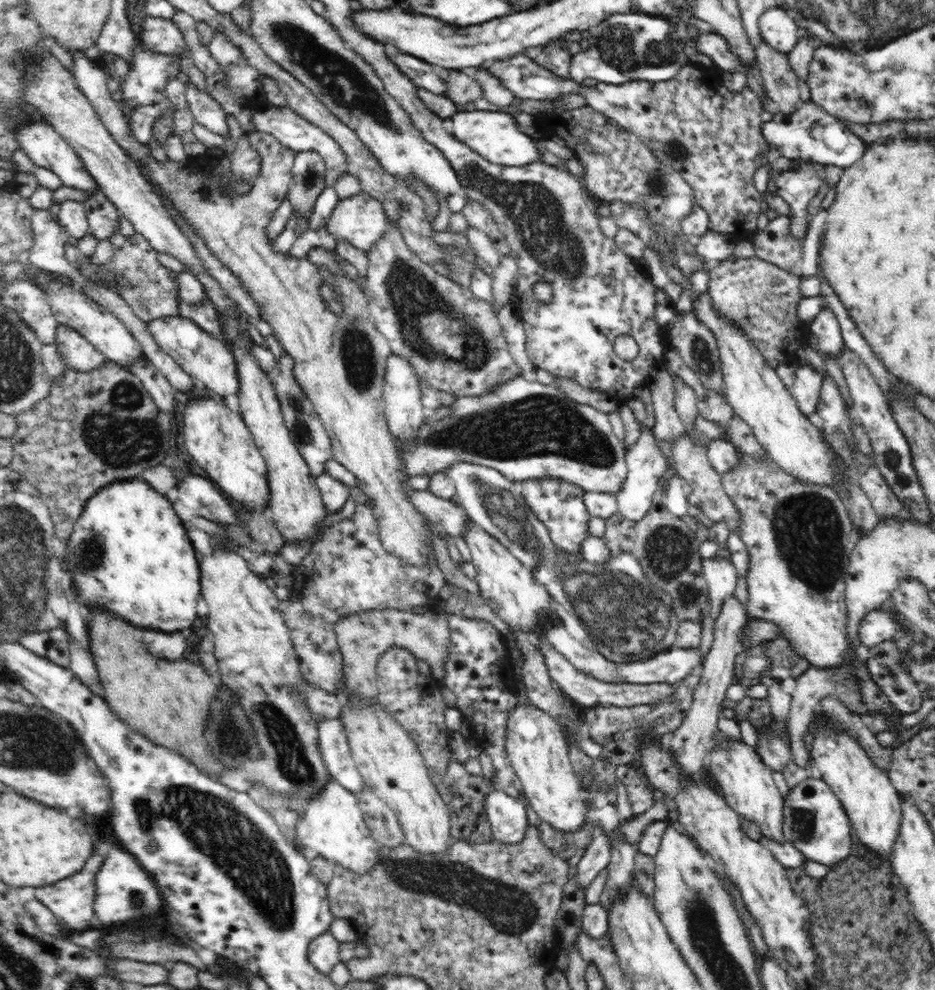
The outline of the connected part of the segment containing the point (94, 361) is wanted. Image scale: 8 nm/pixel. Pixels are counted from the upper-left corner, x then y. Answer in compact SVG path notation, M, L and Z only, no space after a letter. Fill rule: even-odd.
M58 325L55 343L59 347L60 357L66 367L77 372L92 372L108 363L108 360L72 327Z

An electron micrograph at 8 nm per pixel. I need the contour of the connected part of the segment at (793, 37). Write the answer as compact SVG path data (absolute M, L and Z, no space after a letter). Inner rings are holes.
M772 7L760 16L758 28L760 36L778 52L790 52L796 46L801 31L794 19L784 11L783 7Z

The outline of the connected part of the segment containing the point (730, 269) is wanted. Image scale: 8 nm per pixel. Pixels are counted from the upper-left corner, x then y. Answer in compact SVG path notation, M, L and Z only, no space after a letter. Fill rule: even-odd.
M755 256L745 259L731 257L708 273L709 286L705 289L714 309L730 323L742 327L769 366L776 369L780 363L795 361L788 348L792 342L801 342L802 336L800 326L803 321L797 316L797 304L804 297L800 293L802 277L799 277L799 271L780 269Z

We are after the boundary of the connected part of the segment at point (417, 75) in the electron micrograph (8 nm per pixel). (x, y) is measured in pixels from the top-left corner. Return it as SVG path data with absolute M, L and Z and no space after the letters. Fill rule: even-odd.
M398 52L388 57L394 61L400 71L406 73L406 76L417 87L437 95L446 95L447 81L440 79L440 76L436 73L435 65L408 53Z

